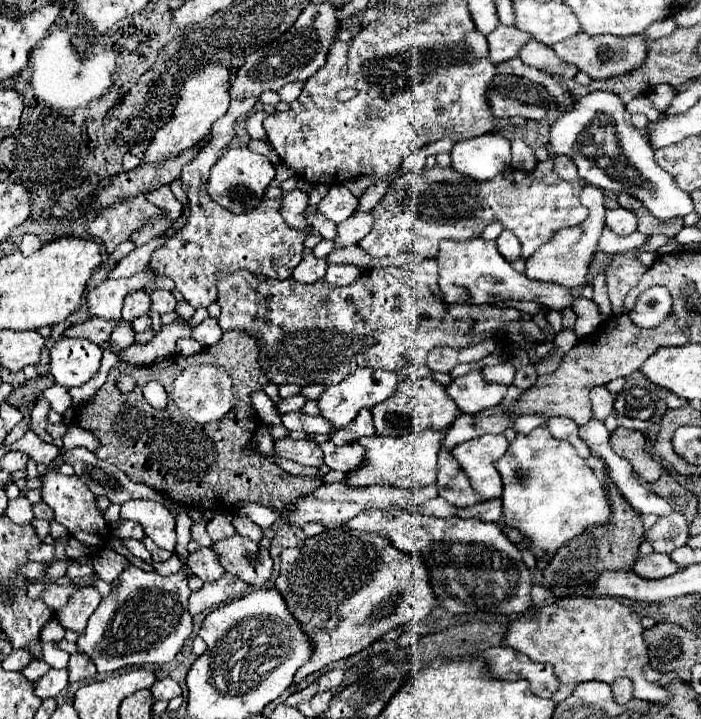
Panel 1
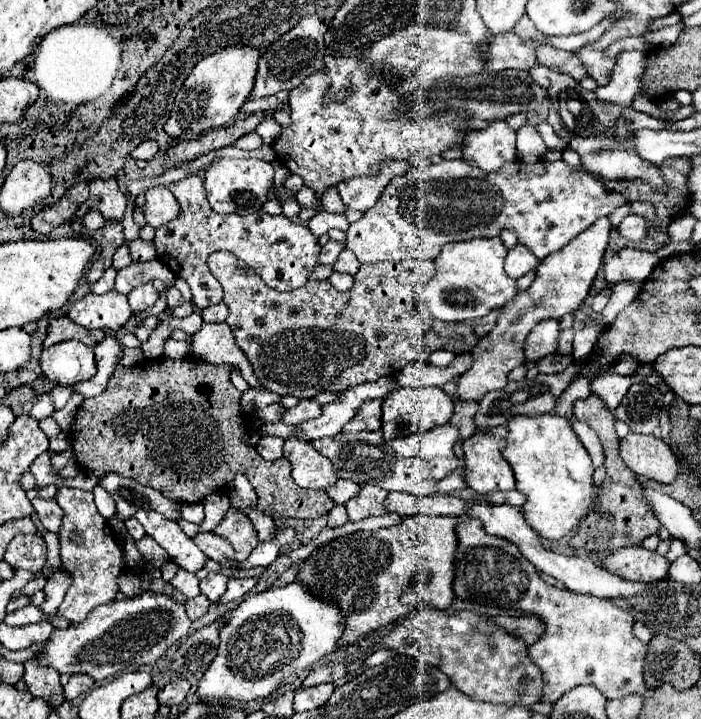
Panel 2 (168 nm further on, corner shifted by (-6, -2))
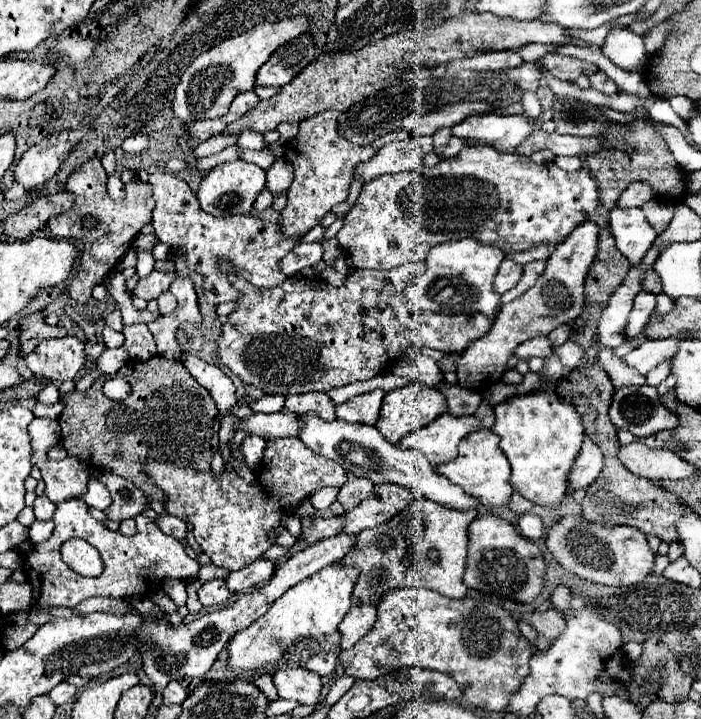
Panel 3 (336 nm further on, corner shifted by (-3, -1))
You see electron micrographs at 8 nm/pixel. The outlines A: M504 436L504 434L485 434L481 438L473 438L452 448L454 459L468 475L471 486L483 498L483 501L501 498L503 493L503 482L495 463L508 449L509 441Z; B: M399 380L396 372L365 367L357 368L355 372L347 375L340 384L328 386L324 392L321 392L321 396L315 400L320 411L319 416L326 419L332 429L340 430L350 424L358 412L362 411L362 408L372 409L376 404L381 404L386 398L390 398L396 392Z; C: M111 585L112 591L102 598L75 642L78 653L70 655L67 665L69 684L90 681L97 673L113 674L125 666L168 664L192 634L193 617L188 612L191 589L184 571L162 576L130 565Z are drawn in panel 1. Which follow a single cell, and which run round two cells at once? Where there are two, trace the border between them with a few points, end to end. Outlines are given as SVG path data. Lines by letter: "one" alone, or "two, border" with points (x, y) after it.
A: one
B: one
C: two, border (78, 653), (83, 653), (93, 663), (97, 672)

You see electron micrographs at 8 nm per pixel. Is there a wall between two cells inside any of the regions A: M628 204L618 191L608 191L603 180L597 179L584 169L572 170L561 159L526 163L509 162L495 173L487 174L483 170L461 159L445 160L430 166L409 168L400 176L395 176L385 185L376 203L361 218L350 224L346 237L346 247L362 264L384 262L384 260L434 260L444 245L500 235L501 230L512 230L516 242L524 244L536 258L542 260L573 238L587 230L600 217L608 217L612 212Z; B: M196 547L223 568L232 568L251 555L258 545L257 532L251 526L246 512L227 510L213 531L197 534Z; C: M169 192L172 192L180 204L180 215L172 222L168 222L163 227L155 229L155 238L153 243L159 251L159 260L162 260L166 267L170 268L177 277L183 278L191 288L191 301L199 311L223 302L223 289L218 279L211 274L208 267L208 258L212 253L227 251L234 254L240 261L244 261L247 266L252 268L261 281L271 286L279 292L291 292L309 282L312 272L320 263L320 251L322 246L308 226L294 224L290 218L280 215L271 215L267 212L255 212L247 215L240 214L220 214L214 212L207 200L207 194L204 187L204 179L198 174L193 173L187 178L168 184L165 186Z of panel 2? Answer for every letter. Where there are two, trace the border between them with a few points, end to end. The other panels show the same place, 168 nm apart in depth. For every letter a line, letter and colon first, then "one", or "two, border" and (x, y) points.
A: one
B: two, border (213, 530), (232, 546), (234, 558), (238, 563)
C: one

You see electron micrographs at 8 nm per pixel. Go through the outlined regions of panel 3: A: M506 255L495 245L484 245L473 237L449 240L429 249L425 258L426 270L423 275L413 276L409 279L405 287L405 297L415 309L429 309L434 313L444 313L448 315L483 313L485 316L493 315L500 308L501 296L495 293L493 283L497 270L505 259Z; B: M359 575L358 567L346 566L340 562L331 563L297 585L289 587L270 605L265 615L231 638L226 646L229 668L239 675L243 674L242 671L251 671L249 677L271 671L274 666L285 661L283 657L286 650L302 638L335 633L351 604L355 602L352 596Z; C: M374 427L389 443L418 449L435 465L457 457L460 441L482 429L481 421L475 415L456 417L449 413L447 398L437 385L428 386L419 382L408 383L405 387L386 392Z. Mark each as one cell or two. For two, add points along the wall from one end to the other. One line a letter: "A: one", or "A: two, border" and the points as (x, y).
A: one
B: one
C: two, border (447, 412), (441, 413), (428, 423), (412, 430), (399, 443)

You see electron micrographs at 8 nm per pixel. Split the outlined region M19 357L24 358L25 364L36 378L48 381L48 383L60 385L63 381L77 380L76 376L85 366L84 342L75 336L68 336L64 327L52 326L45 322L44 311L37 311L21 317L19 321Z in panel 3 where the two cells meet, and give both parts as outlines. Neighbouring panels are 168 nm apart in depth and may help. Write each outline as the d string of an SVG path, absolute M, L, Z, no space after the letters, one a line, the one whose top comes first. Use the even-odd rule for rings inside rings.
M37 311L21 317L19 321L19 357L29 355L35 346L46 339L58 339L68 336L64 327L52 326L45 322L44 311Z
M75 336L46 339L38 343L24 360L27 368L36 378L46 380L48 383L60 385L63 381L77 380L77 374L85 366L84 342Z

